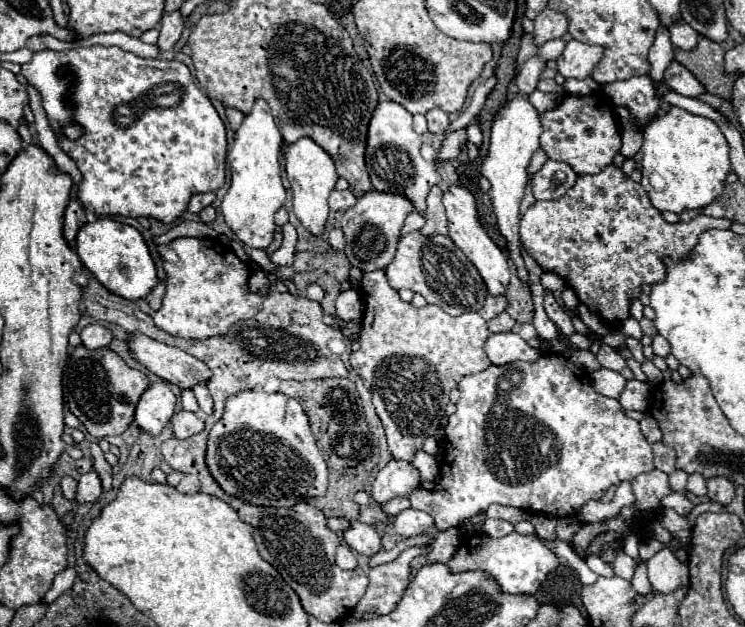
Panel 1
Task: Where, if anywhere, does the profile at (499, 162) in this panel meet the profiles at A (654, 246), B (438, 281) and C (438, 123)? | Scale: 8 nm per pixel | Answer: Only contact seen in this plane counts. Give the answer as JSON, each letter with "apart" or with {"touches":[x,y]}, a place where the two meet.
{"A":{"touches":[519,234]},"B":"apart","C":"apart"}

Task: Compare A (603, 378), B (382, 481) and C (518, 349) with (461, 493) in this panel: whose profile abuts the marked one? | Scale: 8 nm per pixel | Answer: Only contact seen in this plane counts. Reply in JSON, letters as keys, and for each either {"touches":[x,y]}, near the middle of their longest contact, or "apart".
{"A":{"touches":[598,391]},"B":{"touches":[414,491]},"C":{"touches":[517,360]}}

